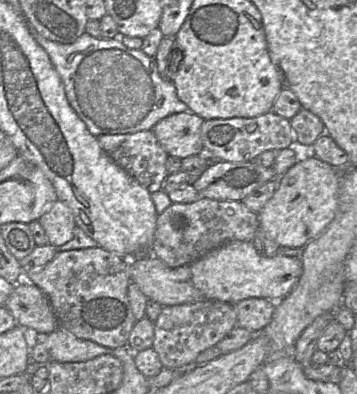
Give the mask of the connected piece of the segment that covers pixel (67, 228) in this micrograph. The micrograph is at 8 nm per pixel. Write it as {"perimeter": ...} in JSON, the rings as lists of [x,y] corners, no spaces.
{"perimeter":[[[62,201],[51,204],[37,221],[44,229],[48,244],[54,247],[60,247],[73,238],[74,215]]]}

